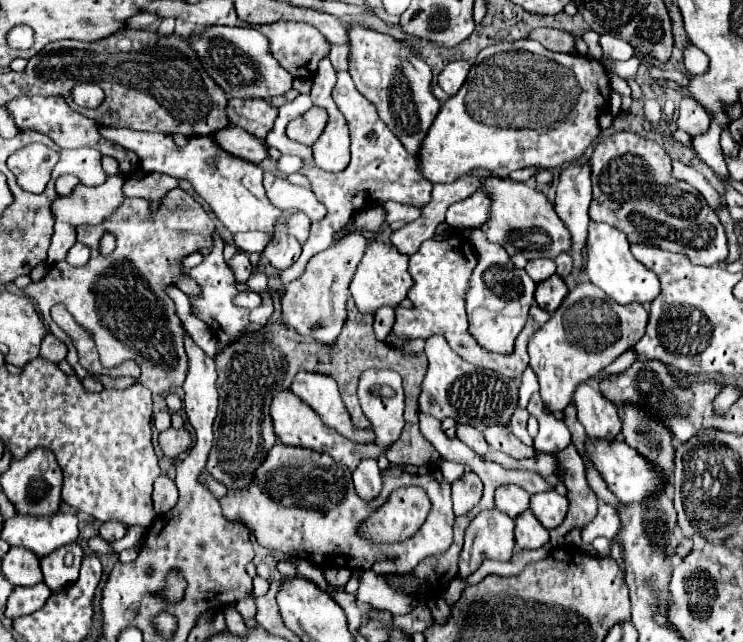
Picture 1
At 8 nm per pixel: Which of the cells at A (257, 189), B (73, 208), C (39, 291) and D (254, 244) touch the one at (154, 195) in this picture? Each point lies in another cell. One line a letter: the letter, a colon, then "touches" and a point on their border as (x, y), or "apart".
A: touches (166, 174)
B: touches (122, 189)
C: touches (148, 201)
D: apart

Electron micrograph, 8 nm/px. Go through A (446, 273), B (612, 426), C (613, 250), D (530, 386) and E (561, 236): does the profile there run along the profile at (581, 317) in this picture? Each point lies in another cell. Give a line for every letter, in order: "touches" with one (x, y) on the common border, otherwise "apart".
A: touches (528, 346)
B: touches (576, 387)
C: touches (608, 295)
D: touches (535, 377)
E: apart

